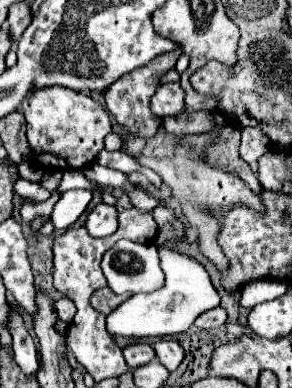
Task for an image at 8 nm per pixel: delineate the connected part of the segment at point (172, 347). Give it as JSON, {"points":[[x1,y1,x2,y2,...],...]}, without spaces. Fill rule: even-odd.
{"points":[[160,340,160,342,156,342,154,344,154,352,156,352,158,360,170,372,174,372,180,366,180,362,184,360,184,350,182,350,182,346,176,340]]}

